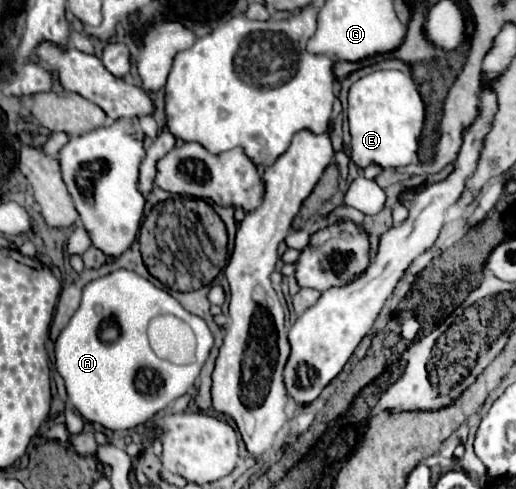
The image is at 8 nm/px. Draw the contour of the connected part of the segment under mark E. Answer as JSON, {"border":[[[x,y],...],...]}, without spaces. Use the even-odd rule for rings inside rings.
{"border":[[[377,70],[359,78],[349,88],[351,160],[365,168],[371,162],[383,168],[407,166],[417,158],[419,136],[425,118],[425,104],[411,76],[401,70]]]}

